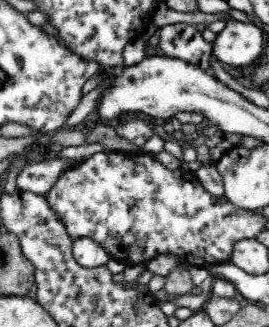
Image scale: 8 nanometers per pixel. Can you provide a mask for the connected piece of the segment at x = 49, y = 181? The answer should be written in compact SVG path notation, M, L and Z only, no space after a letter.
M57 156L49 161L40 159L25 165L16 178L17 188L38 195L47 192L49 188L53 188L70 160Z

